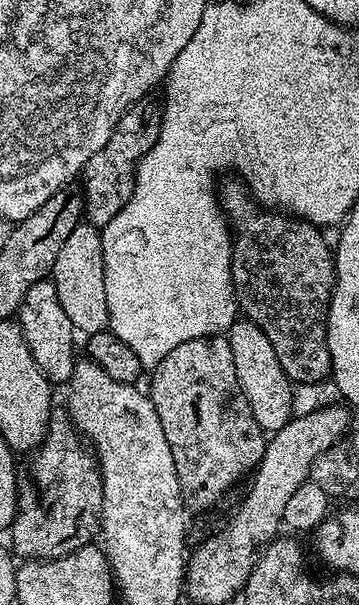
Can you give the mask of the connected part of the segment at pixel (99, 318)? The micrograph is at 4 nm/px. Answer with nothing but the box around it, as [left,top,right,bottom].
[50,225,108,335]

